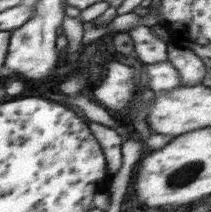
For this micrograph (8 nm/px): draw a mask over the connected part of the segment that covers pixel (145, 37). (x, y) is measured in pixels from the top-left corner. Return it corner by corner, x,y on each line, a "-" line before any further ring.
138,25
129,31
134,41
134,54
144,65
168,59
168,43
154,33
153,27

